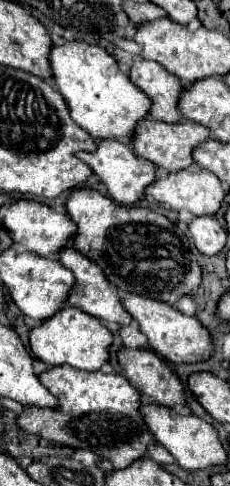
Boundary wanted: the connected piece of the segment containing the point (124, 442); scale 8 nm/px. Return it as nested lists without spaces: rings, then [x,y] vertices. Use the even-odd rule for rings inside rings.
[[[61,365],[45,371],[39,375],[39,379],[49,389],[49,393],[59,399],[59,409],[25,407],[17,421],[23,431],[39,433],[45,439],[67,447],[89,449],[95,455],[109,459],[115,469],[125,469],[133,461],[145,459],[147,449],[157,445],[153,433],[139,413],[143,405],[141,395],[123,375],[77,371],[69,365]]]

